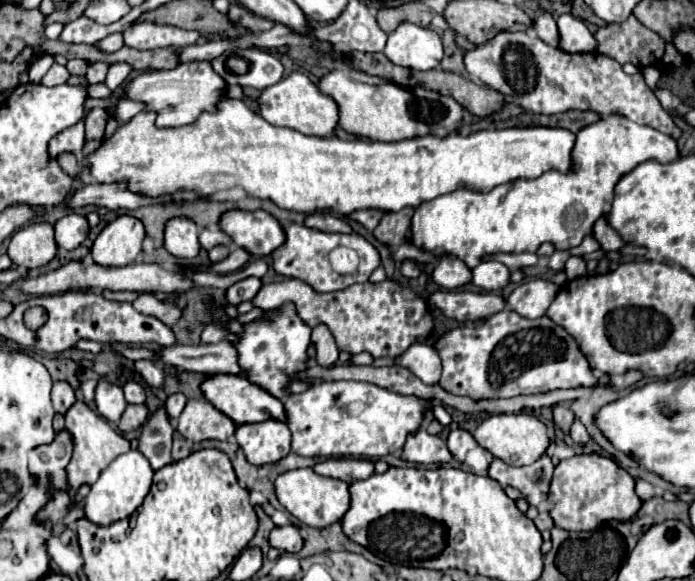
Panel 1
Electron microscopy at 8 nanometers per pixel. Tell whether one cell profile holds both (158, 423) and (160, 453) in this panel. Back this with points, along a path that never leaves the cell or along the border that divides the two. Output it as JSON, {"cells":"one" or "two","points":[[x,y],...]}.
{"cells":"one","points":[[164,452]]}

